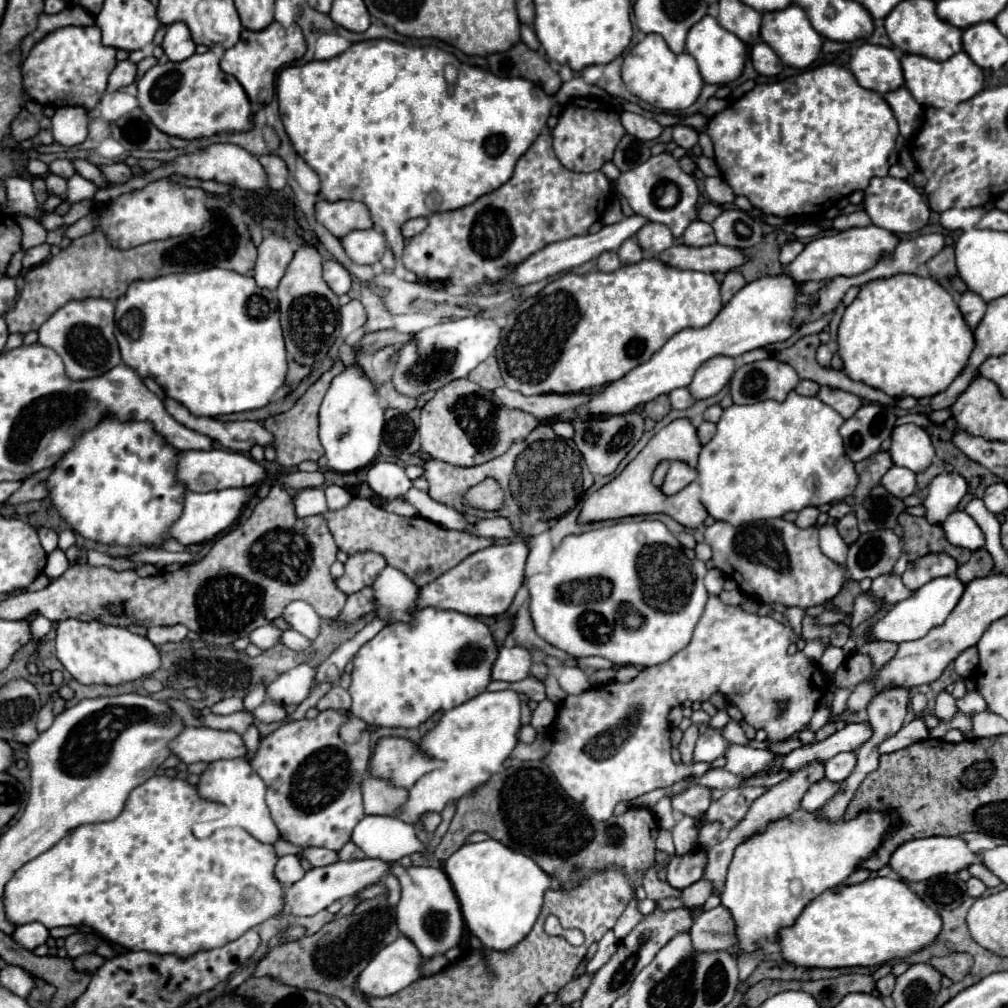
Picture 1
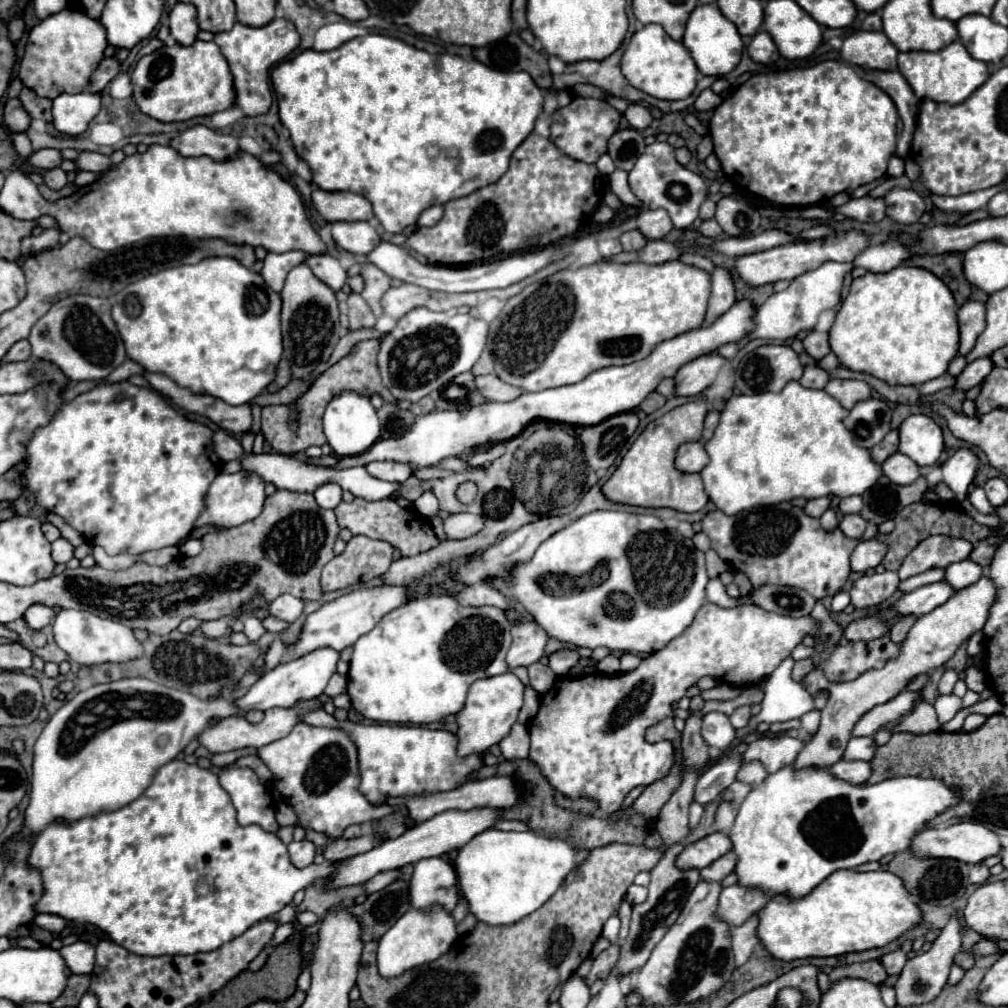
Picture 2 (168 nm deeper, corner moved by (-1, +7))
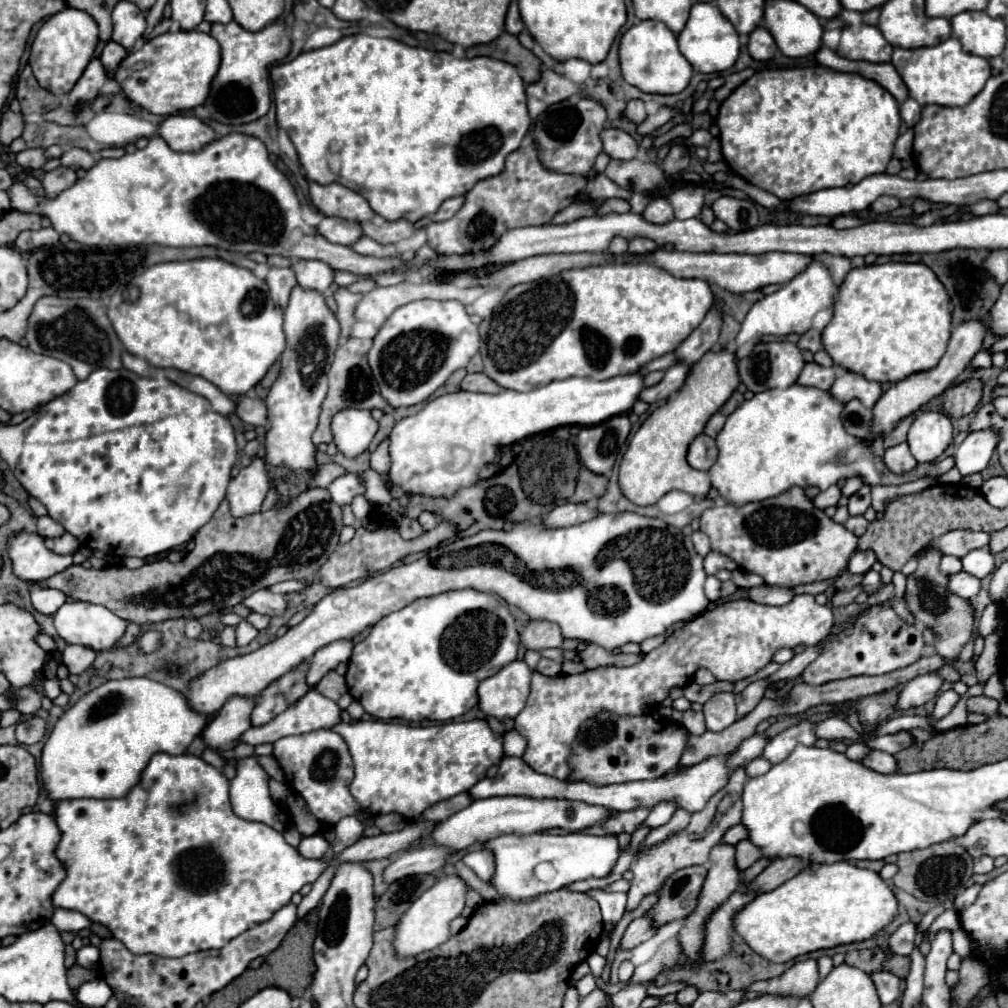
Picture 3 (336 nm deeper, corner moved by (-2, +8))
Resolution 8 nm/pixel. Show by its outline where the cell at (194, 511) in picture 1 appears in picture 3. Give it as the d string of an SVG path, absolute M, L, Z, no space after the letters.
M254 459L248 467L230 481L226 499L230 503L232 517L246 517L262 509L262 501L270 489L270 479L264 473L262 459Z

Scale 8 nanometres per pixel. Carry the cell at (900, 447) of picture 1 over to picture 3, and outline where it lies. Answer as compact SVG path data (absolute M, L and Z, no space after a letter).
M936 411L920 413L910 431L908 431L908 447L918 463L936 461L952 441L952 423L946 415Z

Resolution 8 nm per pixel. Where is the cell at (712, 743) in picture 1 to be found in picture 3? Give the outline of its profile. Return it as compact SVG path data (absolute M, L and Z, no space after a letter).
M716 693L710 701L704 703L706 729L708 731L724 731L736 721L736 705L732 693Z

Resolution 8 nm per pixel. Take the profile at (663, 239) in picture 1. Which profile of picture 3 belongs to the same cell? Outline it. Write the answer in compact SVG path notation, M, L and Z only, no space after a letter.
M656 197L650 201L650 205L644 209L642 217L650 223L656 223L656 225L662 225L662 223L668 223L674 219L672 215L672 207L670 203L664 199L664 197Z

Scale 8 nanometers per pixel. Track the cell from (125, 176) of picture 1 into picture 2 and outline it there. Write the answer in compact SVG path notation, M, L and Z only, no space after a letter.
M79 152L75 166L77 166L77 170L89 170L89 172L101 174L101 172L109 170L113 164L111 164L109 156L103 156L97 152Z

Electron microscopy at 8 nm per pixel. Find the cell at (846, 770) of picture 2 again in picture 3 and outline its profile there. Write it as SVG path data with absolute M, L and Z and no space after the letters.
M870 751L862 761L864 767L876 771L876 773L894 773L896 761L892 755L882 755L882 751Z

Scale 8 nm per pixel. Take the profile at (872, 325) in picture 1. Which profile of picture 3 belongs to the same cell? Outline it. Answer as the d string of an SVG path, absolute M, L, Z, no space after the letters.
M884 263L852 269L838 289L834 317L822 331L822 343L836 365L860 373L870 381L896 383L914 373L934 369L946 353L952 315L950 297L938 277L922 263Z

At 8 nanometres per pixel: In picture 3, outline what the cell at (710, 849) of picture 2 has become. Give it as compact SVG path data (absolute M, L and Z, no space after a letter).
M734 825L734 827L730 827L730 829L724 833L724 837L722 837L720 843L736 845L736 843L740 843L740 841L744 841L744 839L746 839L746 829L744 829L742 825Z

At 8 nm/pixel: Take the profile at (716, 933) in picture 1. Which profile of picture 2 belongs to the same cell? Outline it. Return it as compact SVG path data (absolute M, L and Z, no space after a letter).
M729 886L723 888L719 898L719 916L729 924L743 924L751 914L759 912L769 902L769 894L759 888Z

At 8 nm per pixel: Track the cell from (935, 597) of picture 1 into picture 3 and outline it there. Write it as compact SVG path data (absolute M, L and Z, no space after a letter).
M986 547L982 549L974 549L970 551L964 559L962 559L962 571L978 577L978 579L984 579L986 575L990 575L994 571L994 555L988 553Z

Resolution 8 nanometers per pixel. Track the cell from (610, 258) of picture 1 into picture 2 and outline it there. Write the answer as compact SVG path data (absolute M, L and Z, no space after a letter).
M601 240L599 242L599 252L601 252L601 256L603 258L611 258L611 256L615 256L615 254L619 254L623 248L621 248L621 242L619 240Z

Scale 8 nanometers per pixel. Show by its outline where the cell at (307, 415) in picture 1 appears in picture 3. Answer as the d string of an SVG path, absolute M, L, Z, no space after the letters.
M348 339L348 343L344 343L338 351L336 351L336 359L328 371L328 395L322 403L322 411L320 411L320 421L318 427L312 435L312 443L330 443L332 441L332 433L330 433L330 419L334 413L346 409L346 407L366 407L366 409L384 409L388 405L388 401L380 395L378 385L372 379L370 373L370 365L368 365L368 351L372 347L372 339Z

